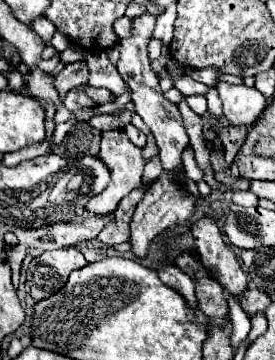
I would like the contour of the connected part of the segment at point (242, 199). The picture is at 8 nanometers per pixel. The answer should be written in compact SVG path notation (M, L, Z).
M235 191L235 193L233 193L233 201L235 201L237 205L251 207L251 205L257 205L259 197L257 197L255 193L251 193L251 191Z

